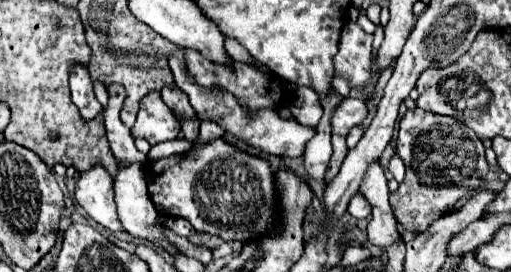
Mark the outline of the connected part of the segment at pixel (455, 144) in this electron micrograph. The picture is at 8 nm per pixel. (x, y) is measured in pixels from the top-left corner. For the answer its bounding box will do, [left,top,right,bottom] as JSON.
[389,108,489,234]

